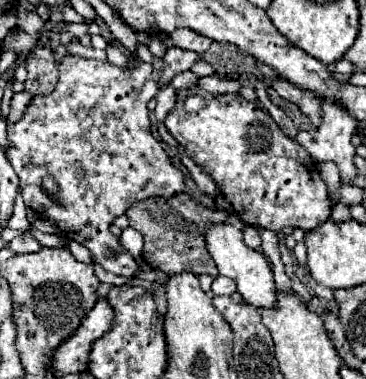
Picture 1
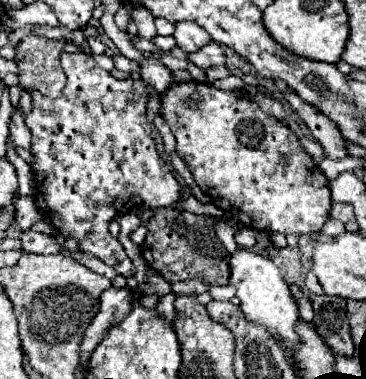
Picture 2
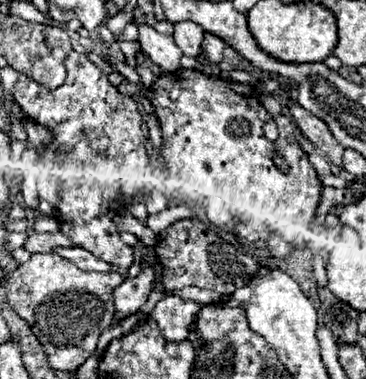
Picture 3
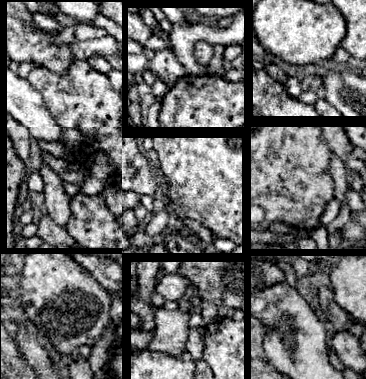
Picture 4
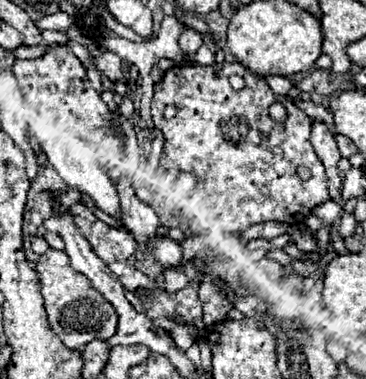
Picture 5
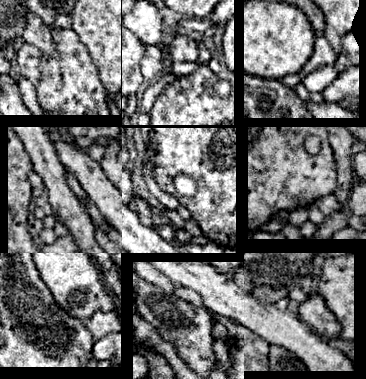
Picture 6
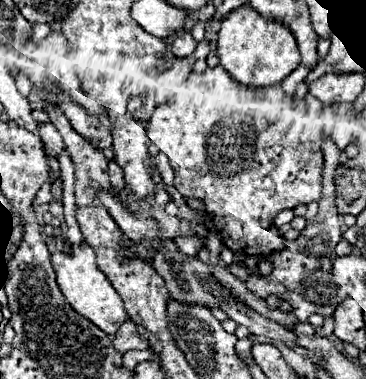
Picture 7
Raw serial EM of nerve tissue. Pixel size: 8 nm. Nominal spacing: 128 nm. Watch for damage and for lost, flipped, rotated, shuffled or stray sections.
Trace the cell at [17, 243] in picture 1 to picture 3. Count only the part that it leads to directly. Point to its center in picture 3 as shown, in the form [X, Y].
[87, 262]

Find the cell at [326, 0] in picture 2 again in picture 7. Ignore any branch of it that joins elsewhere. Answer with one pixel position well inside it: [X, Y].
[261, 52]

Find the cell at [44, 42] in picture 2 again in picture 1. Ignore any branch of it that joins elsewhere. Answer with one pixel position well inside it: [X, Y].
[43, 72]

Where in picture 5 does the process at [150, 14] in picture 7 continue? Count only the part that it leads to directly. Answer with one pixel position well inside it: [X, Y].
[133, 13]

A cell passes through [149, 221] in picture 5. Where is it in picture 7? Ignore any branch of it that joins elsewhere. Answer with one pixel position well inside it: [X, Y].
[106, 49]

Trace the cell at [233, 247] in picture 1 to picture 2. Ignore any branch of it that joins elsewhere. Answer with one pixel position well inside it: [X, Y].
[265, 297]

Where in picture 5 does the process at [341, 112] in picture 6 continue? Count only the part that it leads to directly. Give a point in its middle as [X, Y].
[316, 112]

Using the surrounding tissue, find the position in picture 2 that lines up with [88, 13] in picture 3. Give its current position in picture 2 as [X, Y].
[93, 15]

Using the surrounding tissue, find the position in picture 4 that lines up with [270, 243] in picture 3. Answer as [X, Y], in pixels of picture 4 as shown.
[271, 239]

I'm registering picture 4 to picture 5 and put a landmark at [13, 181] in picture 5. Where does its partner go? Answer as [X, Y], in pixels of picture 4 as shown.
[13, 171]

